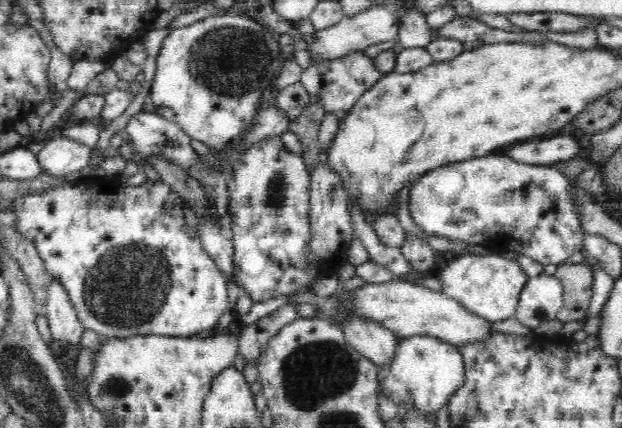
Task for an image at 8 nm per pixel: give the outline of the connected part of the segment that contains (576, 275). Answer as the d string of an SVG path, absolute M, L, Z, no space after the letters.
M573 263L557 266L554 277L563 285L563 307L557 314L563 325L567 321L587 318L587 308L593 296L593 273L585 263Z

